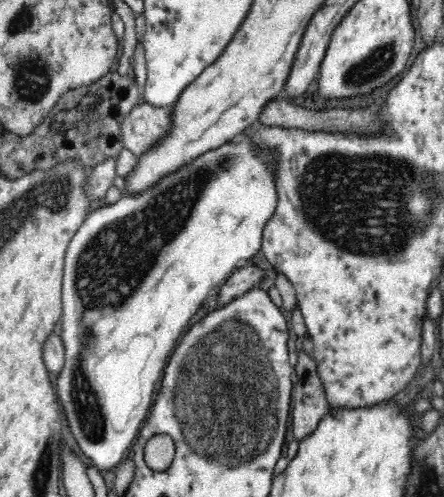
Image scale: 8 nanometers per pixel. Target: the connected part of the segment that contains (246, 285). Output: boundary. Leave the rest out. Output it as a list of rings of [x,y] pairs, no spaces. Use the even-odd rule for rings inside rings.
[[[245,265],[237,268],[232,275],[219,288],[219,300],[213,301],[217,308],[225,306],[227,302],[231,302],[233,298],[241,296],[243,293],[249,292],[268,276],[264,269],[257,265]]]

